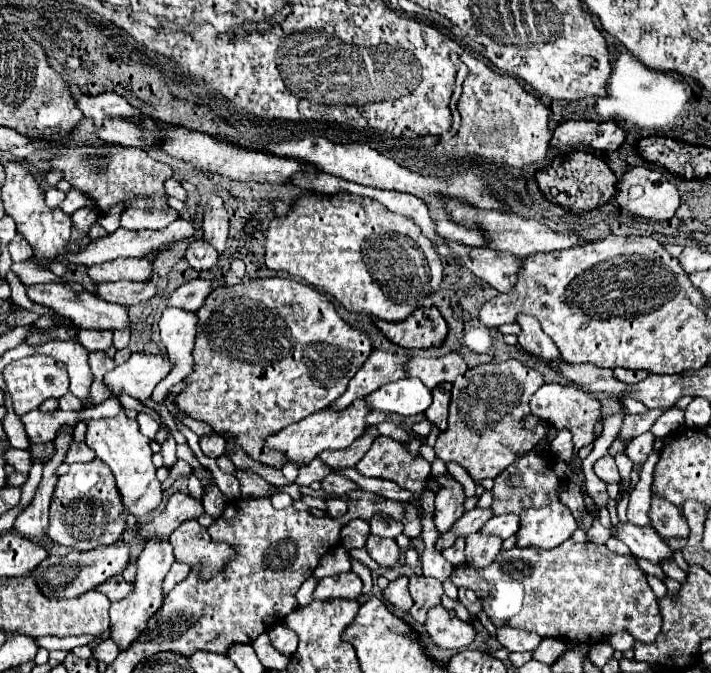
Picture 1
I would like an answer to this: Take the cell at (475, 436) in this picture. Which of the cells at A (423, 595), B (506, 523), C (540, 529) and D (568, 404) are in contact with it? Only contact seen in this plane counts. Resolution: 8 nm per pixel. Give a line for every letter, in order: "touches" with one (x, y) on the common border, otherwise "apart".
A: apart
B: apart
C: touches (513, 461)
D: touches (532, 396)

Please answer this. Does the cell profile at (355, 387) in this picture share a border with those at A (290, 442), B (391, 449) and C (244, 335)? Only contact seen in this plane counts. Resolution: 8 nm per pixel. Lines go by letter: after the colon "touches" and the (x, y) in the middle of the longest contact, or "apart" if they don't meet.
A: touches (348, 406)
B: apart
C: touches (352, 377)

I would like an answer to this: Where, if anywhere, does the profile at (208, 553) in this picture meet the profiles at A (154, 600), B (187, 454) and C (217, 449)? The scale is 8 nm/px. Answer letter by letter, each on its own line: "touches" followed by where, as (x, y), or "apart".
A: touches (172, 549)
B: apart
C: apart

